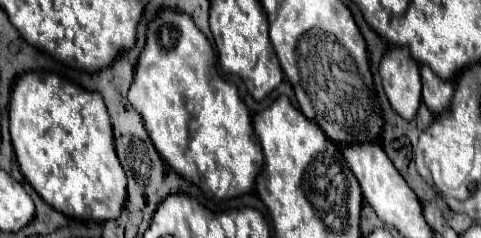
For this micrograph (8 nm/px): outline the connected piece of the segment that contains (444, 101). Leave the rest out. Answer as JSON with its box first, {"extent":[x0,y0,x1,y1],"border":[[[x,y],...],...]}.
{"extent":[422,67,454,117],"border":[[[422,67],[422,101],[436,117],[450,111],[452,95],[454,85],[450,81],[442,81],[430,67]]]}

